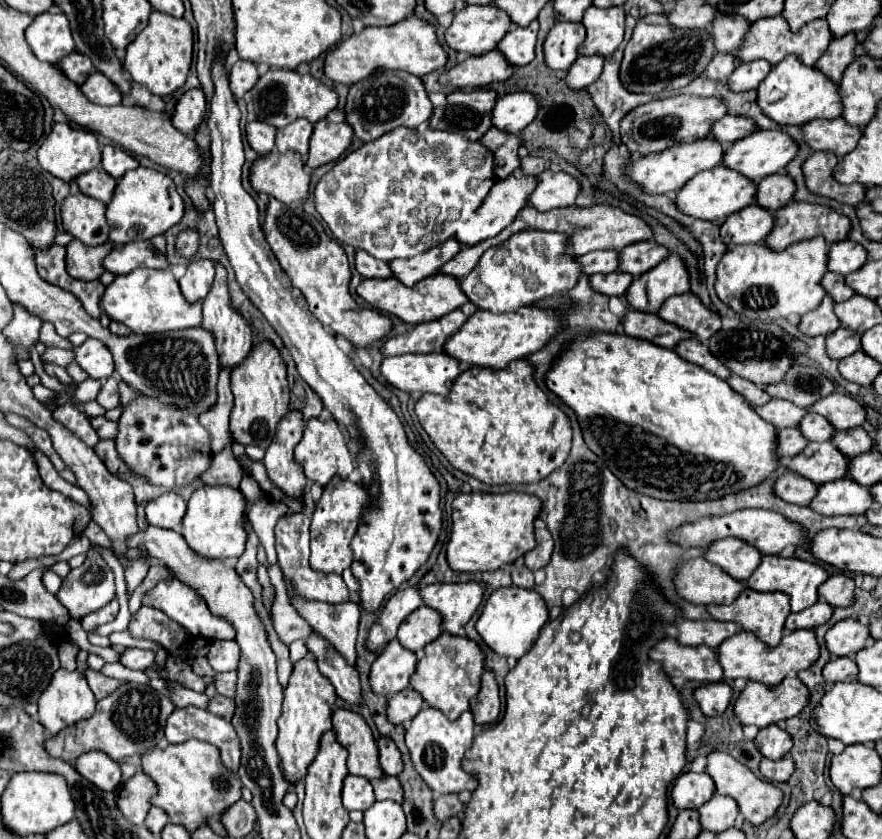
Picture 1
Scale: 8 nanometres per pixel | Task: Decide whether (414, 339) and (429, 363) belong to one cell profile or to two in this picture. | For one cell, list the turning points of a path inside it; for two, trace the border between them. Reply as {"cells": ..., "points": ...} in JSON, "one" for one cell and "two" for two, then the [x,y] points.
{"cells":"two","points":[[385,357],[400,356],[403,354],[410,353],[430,354],[444,351]]}

